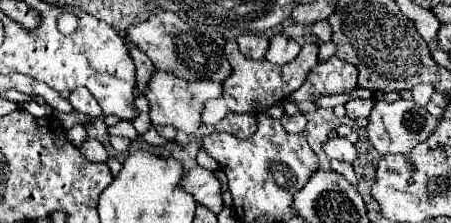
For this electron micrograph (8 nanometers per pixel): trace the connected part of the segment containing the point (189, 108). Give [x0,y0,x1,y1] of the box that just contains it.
[143,70,221,134]

